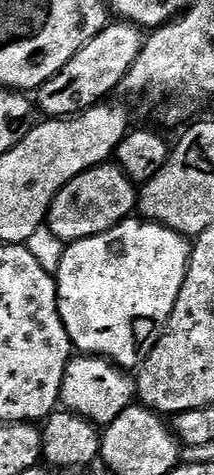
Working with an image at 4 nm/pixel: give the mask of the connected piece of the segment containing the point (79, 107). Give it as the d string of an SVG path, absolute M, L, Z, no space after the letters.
M123 19L109 23L98 35L94 35L94 39L90 39L90 43L80 48L78 55L74 55L74 59L70 59L62 71L40 86L39 112L48 119L67 119L101 104L116 88L119 90L123 86L130 67L134 67L142 51L144 39L145 34L137 26Z

